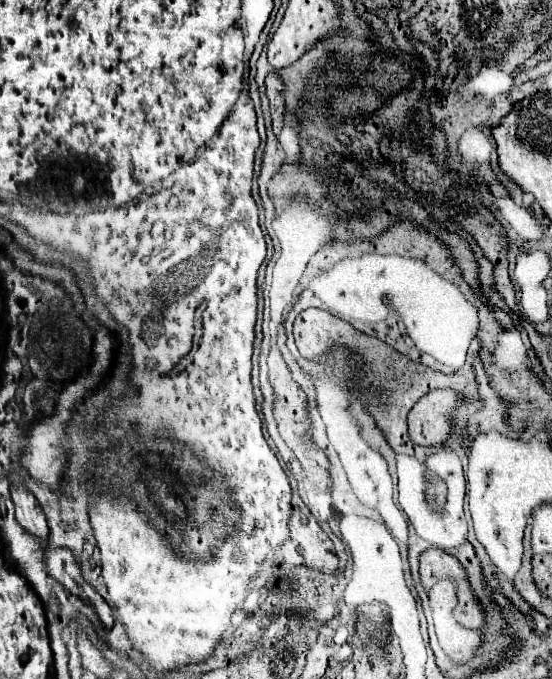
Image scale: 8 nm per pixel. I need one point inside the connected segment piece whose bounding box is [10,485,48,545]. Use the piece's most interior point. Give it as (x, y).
(28, 513)

